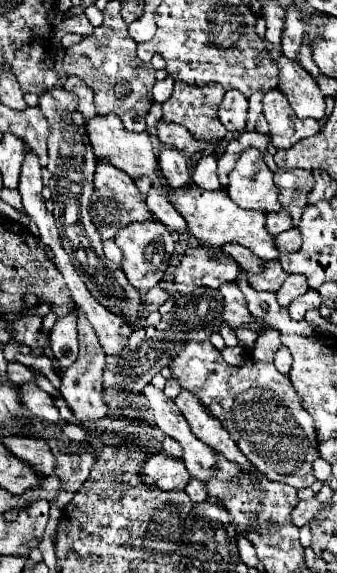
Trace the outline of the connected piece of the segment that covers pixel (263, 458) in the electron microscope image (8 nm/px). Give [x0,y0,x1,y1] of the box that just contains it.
[170,329,320,489]

